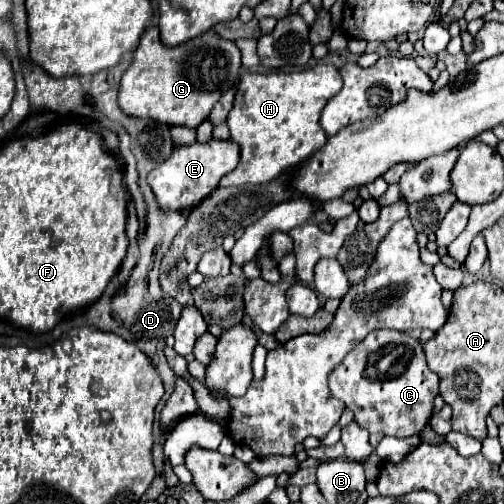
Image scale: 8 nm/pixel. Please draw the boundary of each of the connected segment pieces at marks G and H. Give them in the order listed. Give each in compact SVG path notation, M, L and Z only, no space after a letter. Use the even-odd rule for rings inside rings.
M148 27L140 37L138 49L134 51L132 65L122 75L118 89L118 105L130 117L148 117L164 125L182 125L196 129L208 117L208 111L218 103L224 91L236 85L240 67L240 49L232 41L218 37L212 29L178 47L166 47L158 37L158 27Z
M316 65L300 73L244 73L226 121L230 139L240 147L240 163L220 179L220 187L272 181L324 147L326 133L320 125L320 111L340 89L342 77L334 65Z

